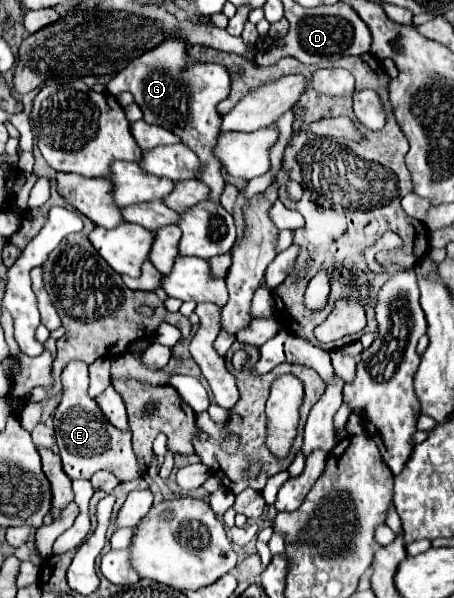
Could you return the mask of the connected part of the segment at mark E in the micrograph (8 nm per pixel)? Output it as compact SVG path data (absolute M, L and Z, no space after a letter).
M70 361L62 371L62 401L54 413L56 441L60 447L62 467L70 479L90 479L96 471L106 469L120 481L130 481L140 475L136 455L132 453L130 437L110 437L120 429L112 429L96 409L96 401L88 395L88 365L84 361Z

